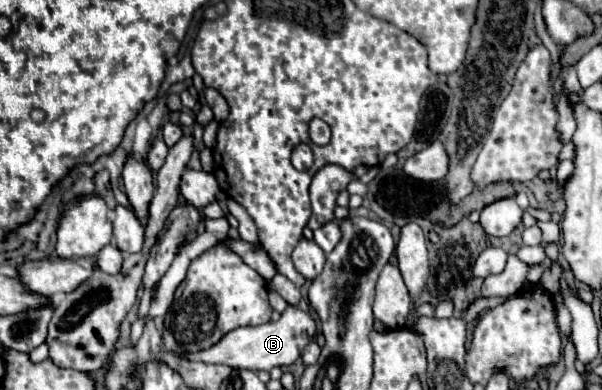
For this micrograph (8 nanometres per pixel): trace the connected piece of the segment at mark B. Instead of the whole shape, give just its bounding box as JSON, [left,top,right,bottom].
[179,306,317,372]

